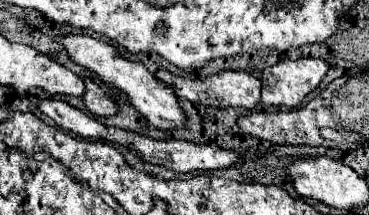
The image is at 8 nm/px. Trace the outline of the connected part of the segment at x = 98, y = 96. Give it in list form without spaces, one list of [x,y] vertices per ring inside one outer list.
[[[85,79],[85,95],[83,95],[83,105],[87,111],[99,117],[109,117],[117,113],[115,101],[107,95],[105,89],[101,89],[97,83],[91,79]]]

